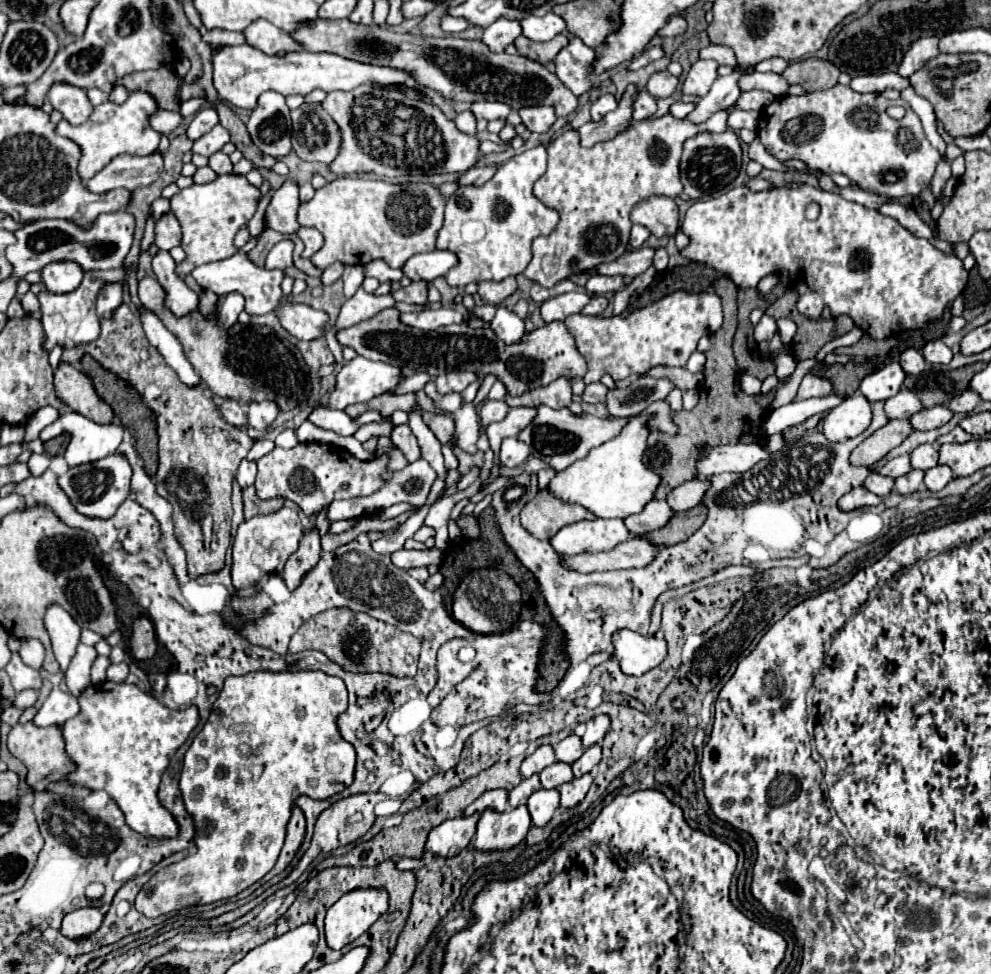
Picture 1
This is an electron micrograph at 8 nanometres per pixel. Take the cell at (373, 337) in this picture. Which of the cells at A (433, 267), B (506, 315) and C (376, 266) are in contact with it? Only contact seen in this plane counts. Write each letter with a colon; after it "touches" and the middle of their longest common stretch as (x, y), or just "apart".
A: apart
B: touches (503, 341)
C: apart

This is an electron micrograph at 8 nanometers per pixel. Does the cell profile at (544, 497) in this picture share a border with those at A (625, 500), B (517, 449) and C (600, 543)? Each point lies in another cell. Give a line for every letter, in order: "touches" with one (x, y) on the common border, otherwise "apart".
A: touches (569, 502)
B: apart
C: touches (567, 525)

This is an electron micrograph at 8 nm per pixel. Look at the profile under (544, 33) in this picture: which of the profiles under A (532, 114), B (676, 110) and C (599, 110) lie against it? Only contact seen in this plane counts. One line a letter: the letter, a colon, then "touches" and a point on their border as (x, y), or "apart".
A: apart
B: apart
C: apart

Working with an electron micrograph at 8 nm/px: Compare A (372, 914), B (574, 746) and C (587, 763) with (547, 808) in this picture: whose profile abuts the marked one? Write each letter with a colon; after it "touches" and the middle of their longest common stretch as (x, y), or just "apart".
A: apart
B: apart
C: apart

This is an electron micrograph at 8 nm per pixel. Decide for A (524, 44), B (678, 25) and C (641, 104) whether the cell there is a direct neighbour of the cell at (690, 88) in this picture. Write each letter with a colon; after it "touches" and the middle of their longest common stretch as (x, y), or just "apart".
A: apart
B: apart
C: apart

